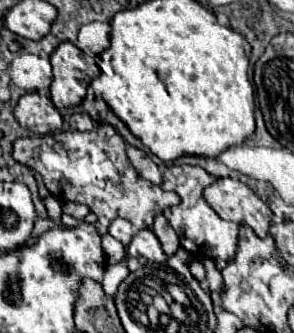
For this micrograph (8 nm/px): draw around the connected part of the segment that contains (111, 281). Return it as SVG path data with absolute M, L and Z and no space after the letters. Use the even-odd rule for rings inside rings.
M114 264L114 266L108 266L106 272L104 272L104 280L102 280L104 294L106 294L108 298L114 298L116 288L120 286L120 282L122 282L126 276L128 276L126 264Z

